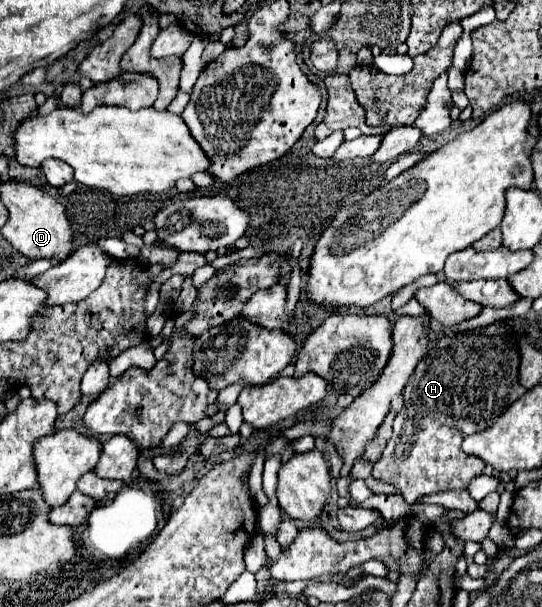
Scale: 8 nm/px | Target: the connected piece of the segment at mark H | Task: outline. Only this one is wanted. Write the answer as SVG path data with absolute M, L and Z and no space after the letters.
M489 325L471 333L457 333L451 337L441 337L419 361L415 373L403 389L403 409L395 415L393 435L381 455L373 465L373 477L387 481L403 489L403 499L413 505L421 495L437 493L443 489L467 487L469 481L483 473L485 463L477 457L465 455L461 451L461 441L467 435L483 431L489 427L489 419L497 419L513 401L517 401L525 389L517 381L519 373L519 353L513 343L513 335L505 325Z

